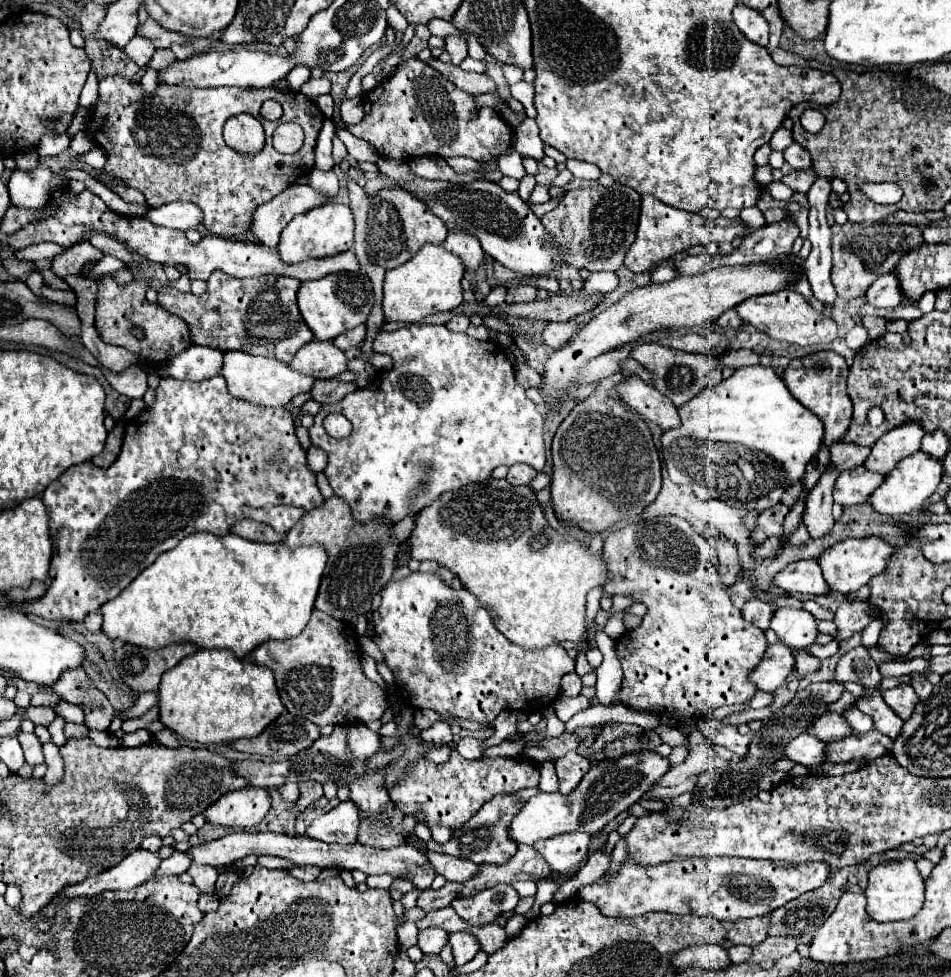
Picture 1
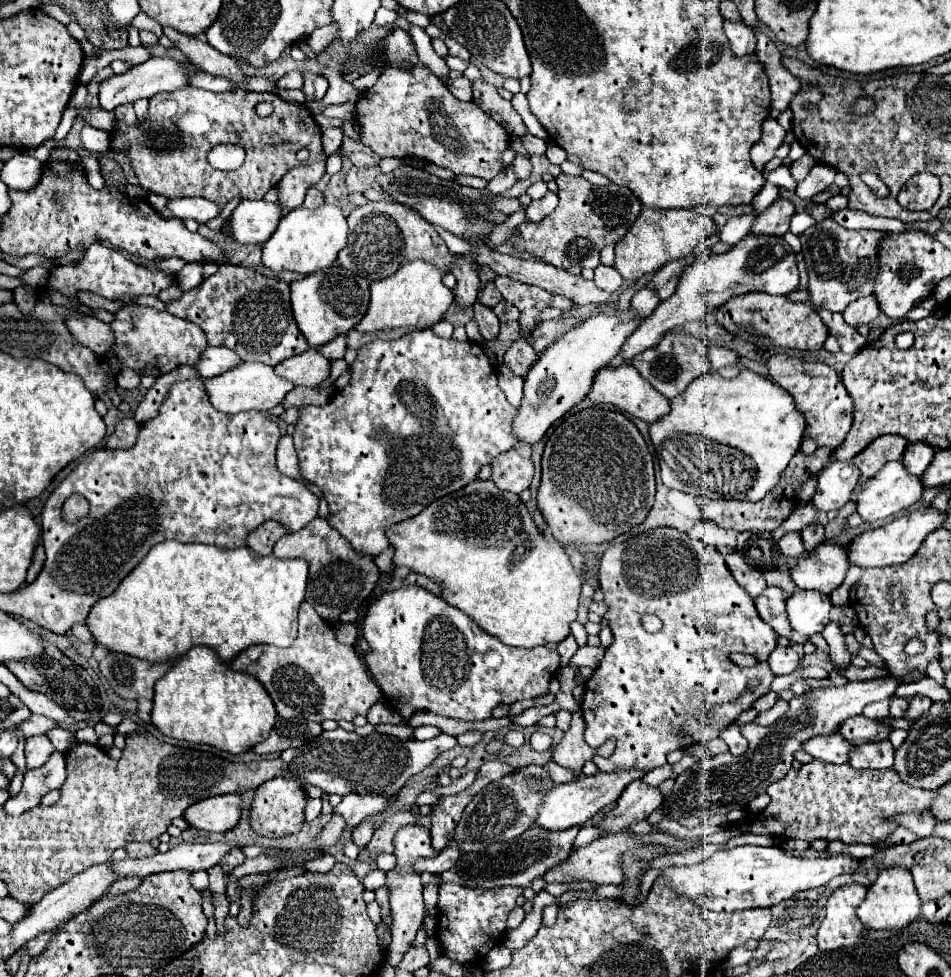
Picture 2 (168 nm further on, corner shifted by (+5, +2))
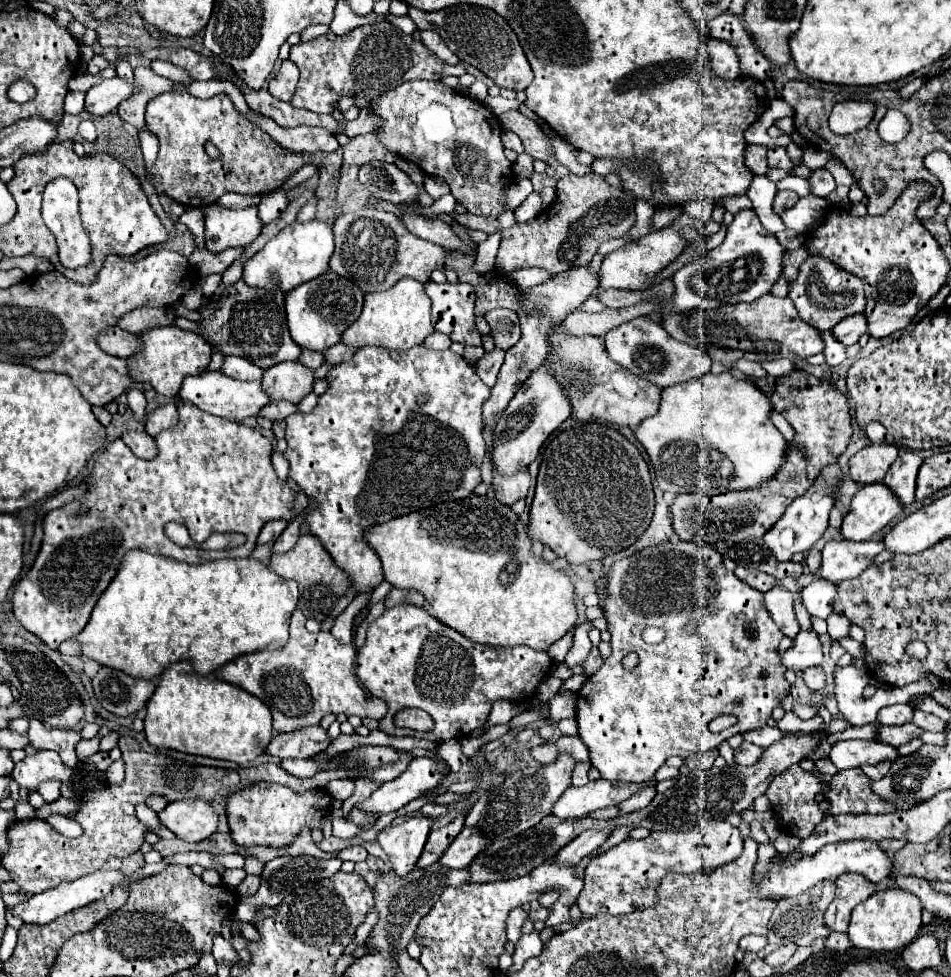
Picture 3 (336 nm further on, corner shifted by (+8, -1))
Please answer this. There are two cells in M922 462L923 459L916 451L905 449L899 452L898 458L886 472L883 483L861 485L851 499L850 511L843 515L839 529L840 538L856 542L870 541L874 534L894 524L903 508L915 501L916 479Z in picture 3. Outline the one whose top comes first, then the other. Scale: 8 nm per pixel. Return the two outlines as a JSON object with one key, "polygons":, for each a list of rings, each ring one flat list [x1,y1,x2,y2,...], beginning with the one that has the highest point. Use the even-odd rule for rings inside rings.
{"polygons":[[[905,449,899,452,892,463,883,484,889,486,902,507,910,506,915,501,916,479,923,459,916,451]],[[883,483,861,485,851,500,850,511,843,515,839,535,841,539,856,542,870,541,874,534,894,524,904,508]]]}

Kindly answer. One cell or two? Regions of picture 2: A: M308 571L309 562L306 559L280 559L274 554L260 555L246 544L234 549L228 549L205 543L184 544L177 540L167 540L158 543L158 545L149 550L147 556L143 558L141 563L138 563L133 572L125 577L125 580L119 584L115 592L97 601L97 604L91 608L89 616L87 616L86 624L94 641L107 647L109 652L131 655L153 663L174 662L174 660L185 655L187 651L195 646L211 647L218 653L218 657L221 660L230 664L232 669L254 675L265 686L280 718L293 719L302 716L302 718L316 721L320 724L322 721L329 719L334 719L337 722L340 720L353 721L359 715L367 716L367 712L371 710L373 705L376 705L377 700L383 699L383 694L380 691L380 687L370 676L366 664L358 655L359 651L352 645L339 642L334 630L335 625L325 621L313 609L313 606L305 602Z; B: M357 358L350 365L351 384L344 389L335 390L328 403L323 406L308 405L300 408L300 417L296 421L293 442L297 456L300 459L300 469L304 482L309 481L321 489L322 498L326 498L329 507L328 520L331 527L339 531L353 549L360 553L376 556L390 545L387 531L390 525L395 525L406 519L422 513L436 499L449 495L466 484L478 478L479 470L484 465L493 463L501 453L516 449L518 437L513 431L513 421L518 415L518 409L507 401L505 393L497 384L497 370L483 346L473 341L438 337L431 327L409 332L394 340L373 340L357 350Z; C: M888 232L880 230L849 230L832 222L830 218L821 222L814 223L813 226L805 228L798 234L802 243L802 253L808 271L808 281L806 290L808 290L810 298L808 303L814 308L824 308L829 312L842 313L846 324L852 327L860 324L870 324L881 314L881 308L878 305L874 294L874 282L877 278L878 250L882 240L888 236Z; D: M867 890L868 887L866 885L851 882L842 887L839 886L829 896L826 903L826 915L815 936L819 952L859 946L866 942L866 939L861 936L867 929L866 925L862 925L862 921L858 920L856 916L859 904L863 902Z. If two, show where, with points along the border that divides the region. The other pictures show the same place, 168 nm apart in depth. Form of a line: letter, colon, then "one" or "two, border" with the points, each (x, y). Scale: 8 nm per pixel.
A: two, border (304, 602), (297, 612), (296, 636), (288, 646), (253, 644), (239, 652), (230, 663)
B: one
C: two, border (872, 295), (859, 296), (842, 312)
D: one

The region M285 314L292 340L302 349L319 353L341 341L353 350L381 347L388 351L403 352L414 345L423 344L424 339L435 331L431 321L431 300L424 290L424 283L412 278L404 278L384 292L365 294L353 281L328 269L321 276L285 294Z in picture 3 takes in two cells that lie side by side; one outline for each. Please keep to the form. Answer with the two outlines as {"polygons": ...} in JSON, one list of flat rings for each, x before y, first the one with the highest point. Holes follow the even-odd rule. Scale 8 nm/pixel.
{"polygons":[[[330,269,285,294,289,334,302,349,322,353,341,342,342,333,354,324,363,310,365,293,357,284]],[[404,278,384,292,365,294,363,310,354,324,342,333,341,341,353,350,381,347,388,351,403,352,435,331,431,321,431,300,424,290,424,283]]]}

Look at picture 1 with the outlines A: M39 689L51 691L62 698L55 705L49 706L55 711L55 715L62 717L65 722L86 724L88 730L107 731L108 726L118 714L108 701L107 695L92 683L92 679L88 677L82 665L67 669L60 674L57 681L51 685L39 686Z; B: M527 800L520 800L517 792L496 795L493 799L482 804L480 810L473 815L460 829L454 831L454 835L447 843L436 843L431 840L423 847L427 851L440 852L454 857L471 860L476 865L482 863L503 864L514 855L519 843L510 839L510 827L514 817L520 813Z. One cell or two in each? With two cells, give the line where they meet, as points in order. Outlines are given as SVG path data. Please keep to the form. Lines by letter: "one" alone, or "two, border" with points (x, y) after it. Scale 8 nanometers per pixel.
A: two, border (61, 699), (76, 705), (83, 712), (85, 723)
B: one

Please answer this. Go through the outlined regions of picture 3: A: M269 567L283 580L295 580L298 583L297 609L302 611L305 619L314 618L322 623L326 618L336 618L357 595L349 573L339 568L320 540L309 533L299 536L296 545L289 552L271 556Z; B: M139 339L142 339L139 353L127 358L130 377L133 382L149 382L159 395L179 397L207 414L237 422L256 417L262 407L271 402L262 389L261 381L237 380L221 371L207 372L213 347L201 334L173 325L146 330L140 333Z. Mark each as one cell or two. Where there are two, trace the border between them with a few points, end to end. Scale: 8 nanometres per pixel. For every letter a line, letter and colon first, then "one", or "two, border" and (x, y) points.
A: one
B: two, border (206, 372), (188, 375), (181, 382), (176, 394), (177, 396)

